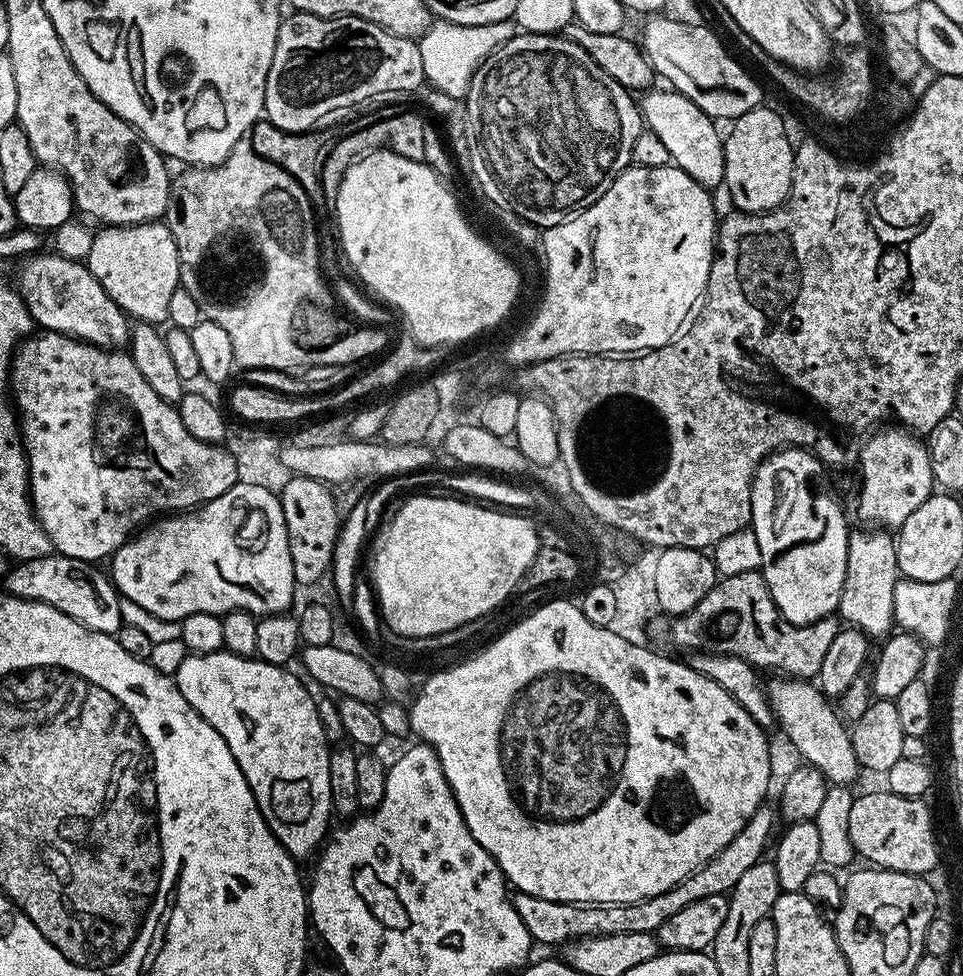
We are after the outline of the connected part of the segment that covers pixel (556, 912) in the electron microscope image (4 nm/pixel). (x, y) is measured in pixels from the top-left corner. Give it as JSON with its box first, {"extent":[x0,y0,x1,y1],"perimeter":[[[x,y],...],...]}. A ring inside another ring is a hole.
{"extent":[512,806,778,946],"perimeter":[[[761,806],[752,815],[750,822],[746,822],[744,829],[727,846],[707,864],[691,872],[682,882],[670,886],[662,894],[654,894],[649,900],[639,900],[629,904],[571,904],[570,902],[558,902],[538,898],[534,894],[526,894],[517,891],[512,896],[512,905],[518,910],[518,918],[526,926],[526,930],[532,936],[537,945],[557,944],[563,946],[569,940],[581,940],[583,936],[609,936],[610,934],[646,934],[655,933],[671,918],[678,914],[678,910],[686,910],[694,902],[702,902],[711,896],[722,896],[731,893],[732,888],[750,870],[750,866],[757,864],[765,855],[764,847],[773,839],[777,831],[776,820],[778,812],[775,807]],[[772,831],[773,836],[772,836]],[[772,836],[772,837],[771,837]]]}

